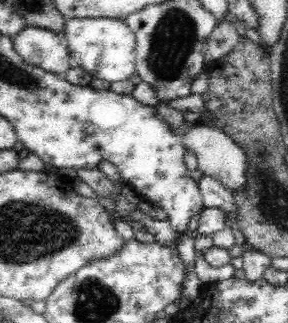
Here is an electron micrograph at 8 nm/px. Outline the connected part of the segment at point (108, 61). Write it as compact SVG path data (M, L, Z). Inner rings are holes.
M65 18L63 37L67 41L67 50L71 63L82 67L92 78L116 83L130 79L135 66L134 32L125 24L125 20L110 18Z

